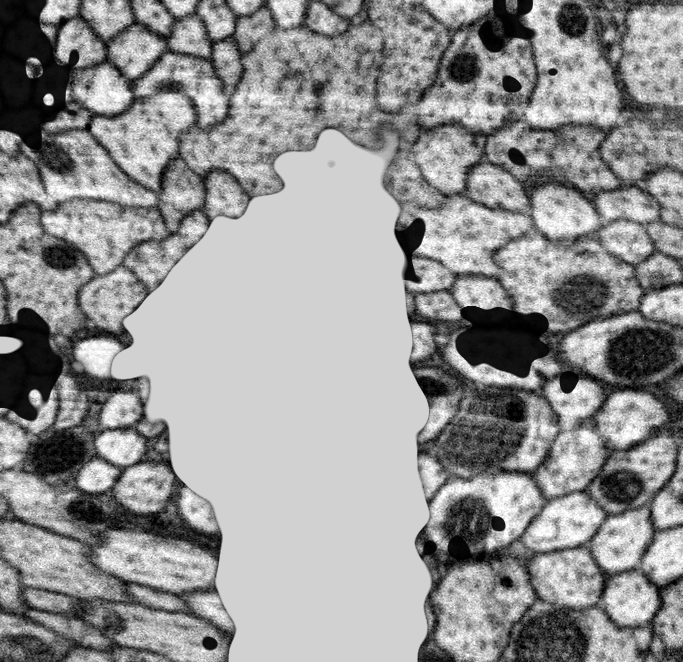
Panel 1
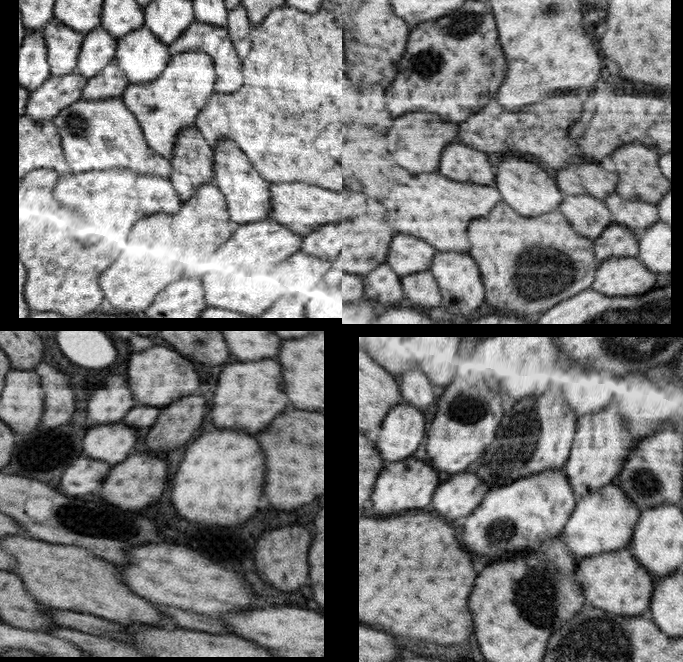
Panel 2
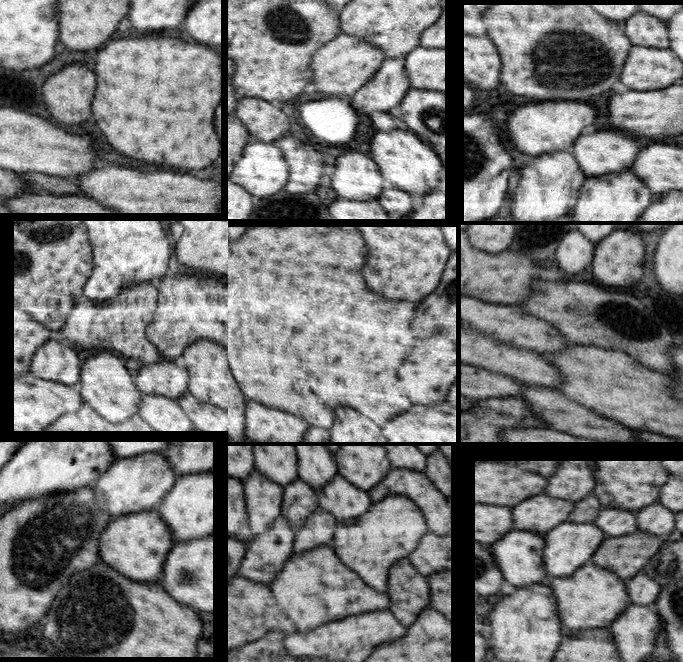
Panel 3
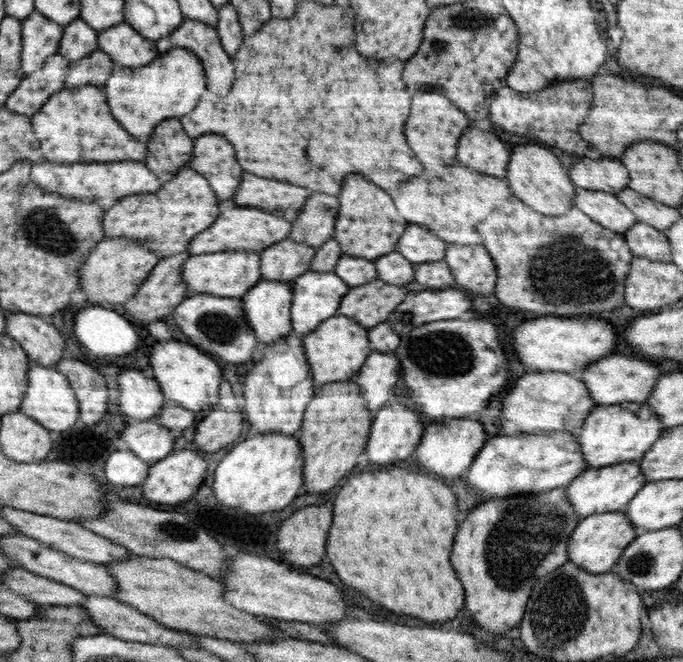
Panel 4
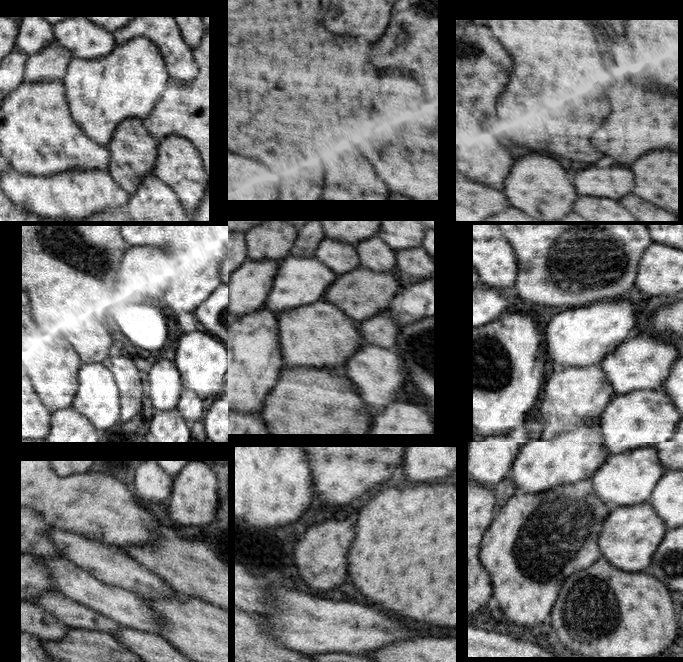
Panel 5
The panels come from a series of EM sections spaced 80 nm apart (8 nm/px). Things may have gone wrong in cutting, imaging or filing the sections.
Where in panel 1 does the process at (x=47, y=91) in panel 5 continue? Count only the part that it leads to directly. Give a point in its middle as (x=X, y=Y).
(x=75, y=166)

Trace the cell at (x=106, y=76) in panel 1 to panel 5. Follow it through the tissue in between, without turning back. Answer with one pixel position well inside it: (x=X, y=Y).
(x=84, y=38)

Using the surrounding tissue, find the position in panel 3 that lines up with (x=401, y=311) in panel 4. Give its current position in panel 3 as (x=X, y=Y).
(x=664, y=557)

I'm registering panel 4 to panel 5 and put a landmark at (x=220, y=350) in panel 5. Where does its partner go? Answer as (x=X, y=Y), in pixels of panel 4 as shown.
(x=211, y=361)

